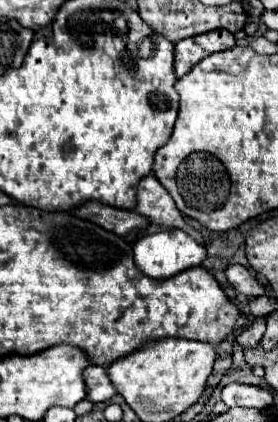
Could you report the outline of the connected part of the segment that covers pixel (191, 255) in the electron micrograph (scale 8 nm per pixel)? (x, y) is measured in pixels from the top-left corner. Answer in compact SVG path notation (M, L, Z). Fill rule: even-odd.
M172 229L172 231L158 231L152 235L142 235L134 245L134 259L136 259L138 269L142 269L148 277L168 279L184 269L200 265L206 259L206 249L182 229Z

